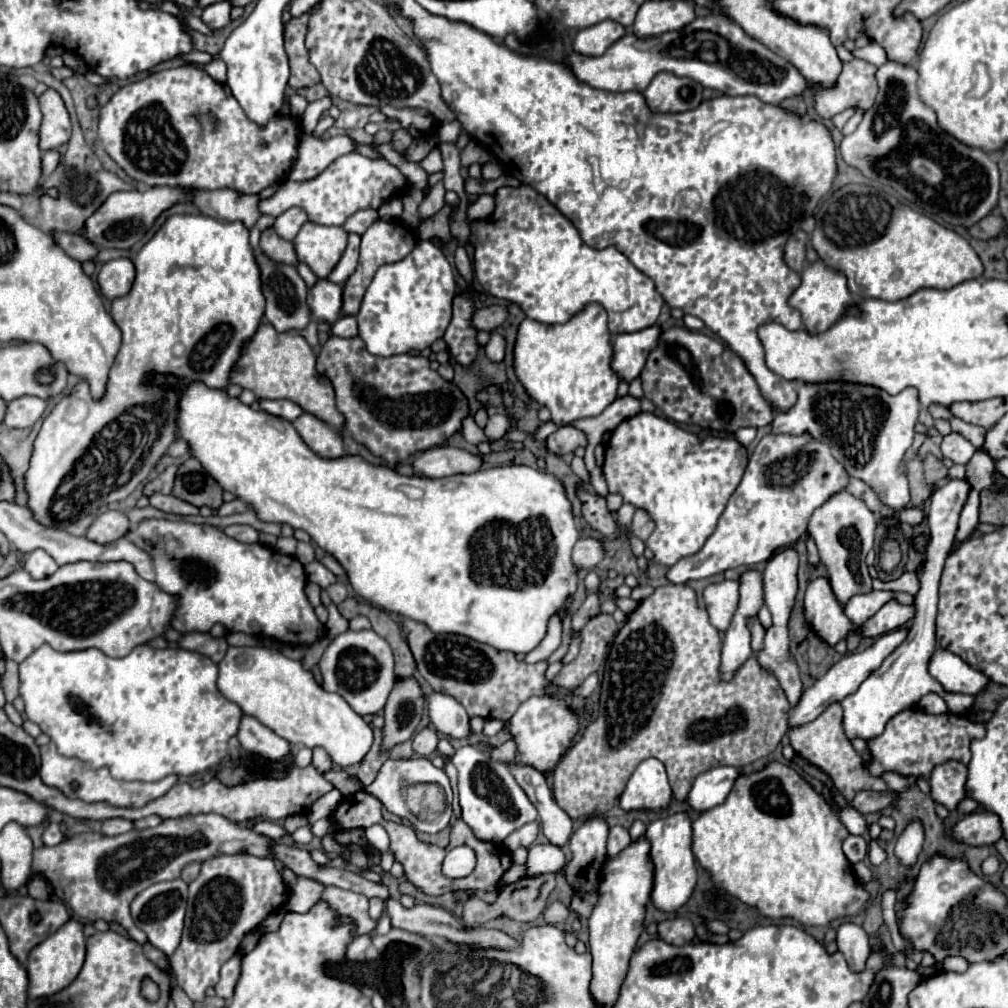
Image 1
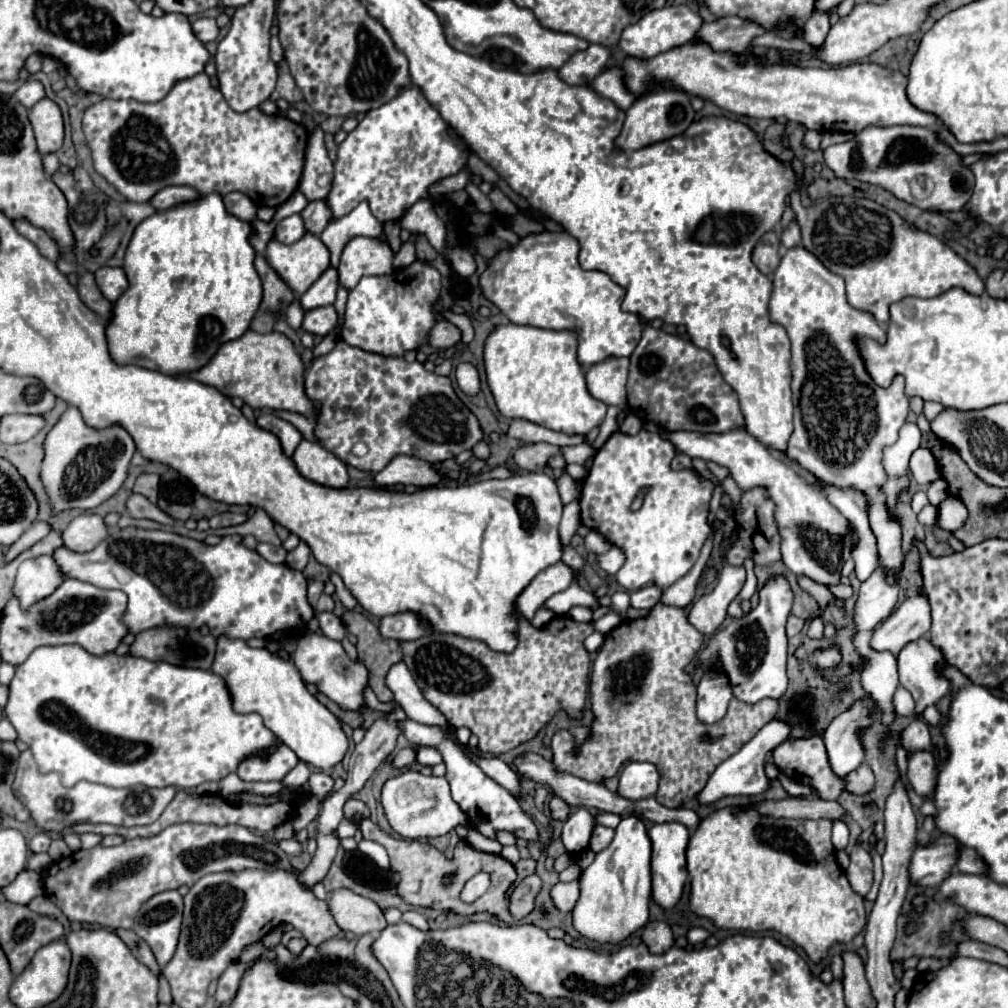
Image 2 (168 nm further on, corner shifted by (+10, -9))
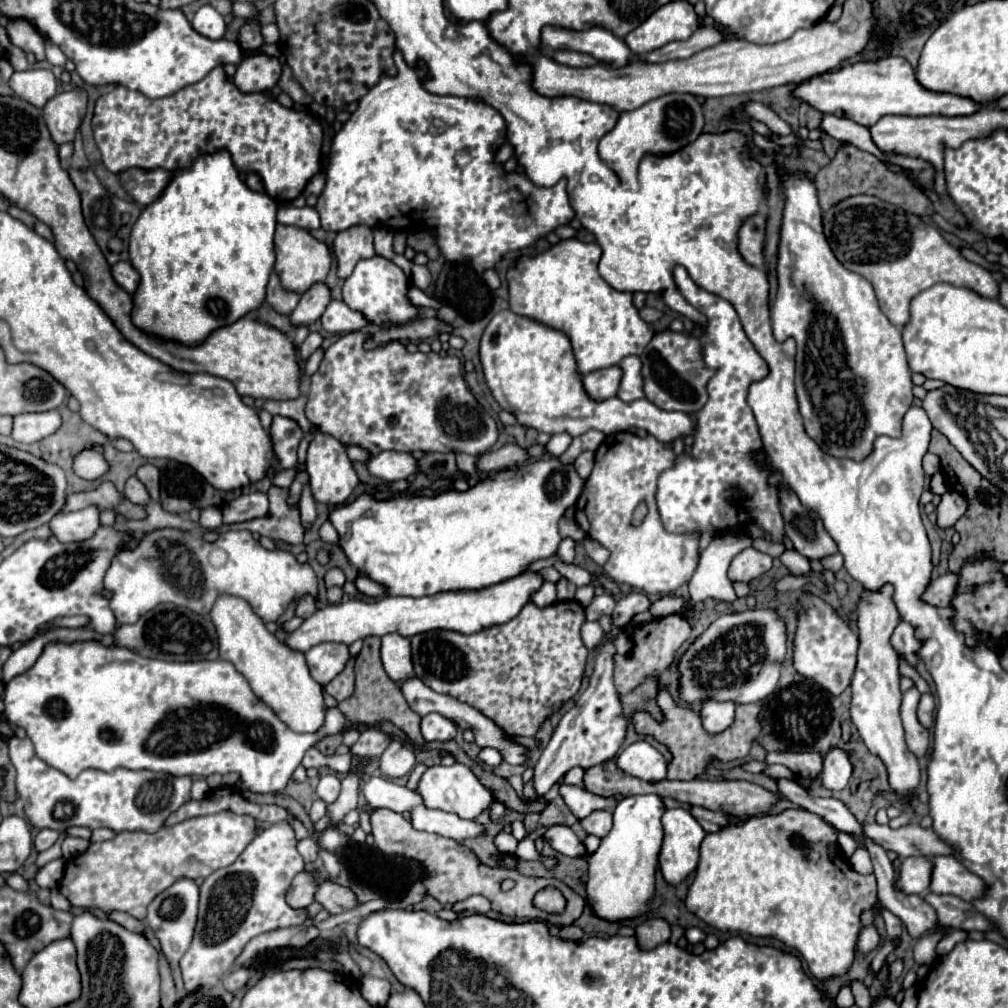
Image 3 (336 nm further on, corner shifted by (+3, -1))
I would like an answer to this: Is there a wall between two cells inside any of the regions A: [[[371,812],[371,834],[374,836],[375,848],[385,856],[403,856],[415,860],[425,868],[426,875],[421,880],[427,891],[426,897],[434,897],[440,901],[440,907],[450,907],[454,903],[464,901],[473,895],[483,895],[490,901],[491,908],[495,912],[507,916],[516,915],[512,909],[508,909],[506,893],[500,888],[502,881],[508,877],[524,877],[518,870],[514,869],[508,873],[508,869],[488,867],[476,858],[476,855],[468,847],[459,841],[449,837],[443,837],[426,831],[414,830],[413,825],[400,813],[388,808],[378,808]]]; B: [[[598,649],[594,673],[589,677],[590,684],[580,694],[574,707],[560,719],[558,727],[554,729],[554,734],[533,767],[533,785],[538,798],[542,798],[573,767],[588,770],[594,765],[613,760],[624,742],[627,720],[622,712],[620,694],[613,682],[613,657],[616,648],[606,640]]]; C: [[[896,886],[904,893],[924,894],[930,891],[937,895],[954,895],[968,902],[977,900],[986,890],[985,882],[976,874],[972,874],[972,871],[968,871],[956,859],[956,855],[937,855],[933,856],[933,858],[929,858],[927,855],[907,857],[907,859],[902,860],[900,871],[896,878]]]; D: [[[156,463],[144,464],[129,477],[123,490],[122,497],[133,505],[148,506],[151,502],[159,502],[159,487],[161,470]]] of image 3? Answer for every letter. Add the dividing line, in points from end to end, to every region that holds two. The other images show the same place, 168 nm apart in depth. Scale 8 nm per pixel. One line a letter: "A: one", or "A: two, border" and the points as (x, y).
A: one
B: one
C: two, border (931, 858), (932, 867), (931, 880), (928, 883), (929, 890)
D: two, border (135, 475), (147, 490), (151, 501)

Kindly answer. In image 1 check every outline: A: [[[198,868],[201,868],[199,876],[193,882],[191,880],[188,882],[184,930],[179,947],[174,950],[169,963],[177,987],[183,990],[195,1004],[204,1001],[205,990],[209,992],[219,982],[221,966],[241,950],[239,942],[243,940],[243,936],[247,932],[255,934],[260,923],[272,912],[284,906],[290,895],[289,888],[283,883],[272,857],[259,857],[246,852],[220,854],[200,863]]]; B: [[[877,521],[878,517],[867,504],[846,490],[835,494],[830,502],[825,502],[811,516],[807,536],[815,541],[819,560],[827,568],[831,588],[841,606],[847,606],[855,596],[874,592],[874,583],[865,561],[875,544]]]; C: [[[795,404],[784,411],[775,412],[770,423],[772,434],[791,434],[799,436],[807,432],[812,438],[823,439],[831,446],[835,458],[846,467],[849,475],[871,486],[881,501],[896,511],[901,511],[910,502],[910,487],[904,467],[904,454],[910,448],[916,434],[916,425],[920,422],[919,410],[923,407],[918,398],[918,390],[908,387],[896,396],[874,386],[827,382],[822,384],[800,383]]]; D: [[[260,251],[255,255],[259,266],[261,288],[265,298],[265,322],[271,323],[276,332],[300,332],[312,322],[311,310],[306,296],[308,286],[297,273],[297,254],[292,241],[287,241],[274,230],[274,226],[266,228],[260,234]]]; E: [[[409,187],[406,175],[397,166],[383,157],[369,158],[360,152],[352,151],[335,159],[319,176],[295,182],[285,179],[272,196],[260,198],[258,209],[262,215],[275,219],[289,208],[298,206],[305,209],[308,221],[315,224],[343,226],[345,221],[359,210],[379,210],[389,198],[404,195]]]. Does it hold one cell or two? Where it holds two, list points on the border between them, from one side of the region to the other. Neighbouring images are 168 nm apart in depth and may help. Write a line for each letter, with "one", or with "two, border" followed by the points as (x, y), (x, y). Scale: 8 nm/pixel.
A: one
B: one
C: one
D: two, border (260, 251), (276, 261), (296, 266)
E: one

